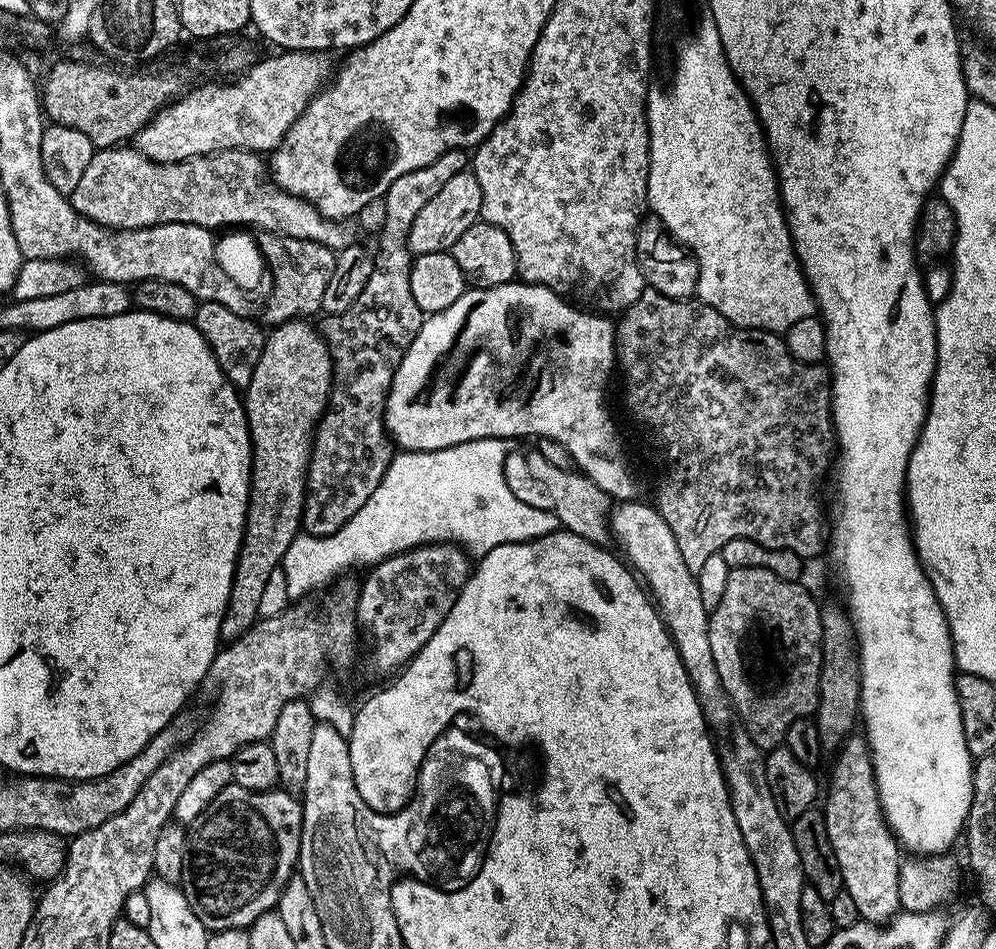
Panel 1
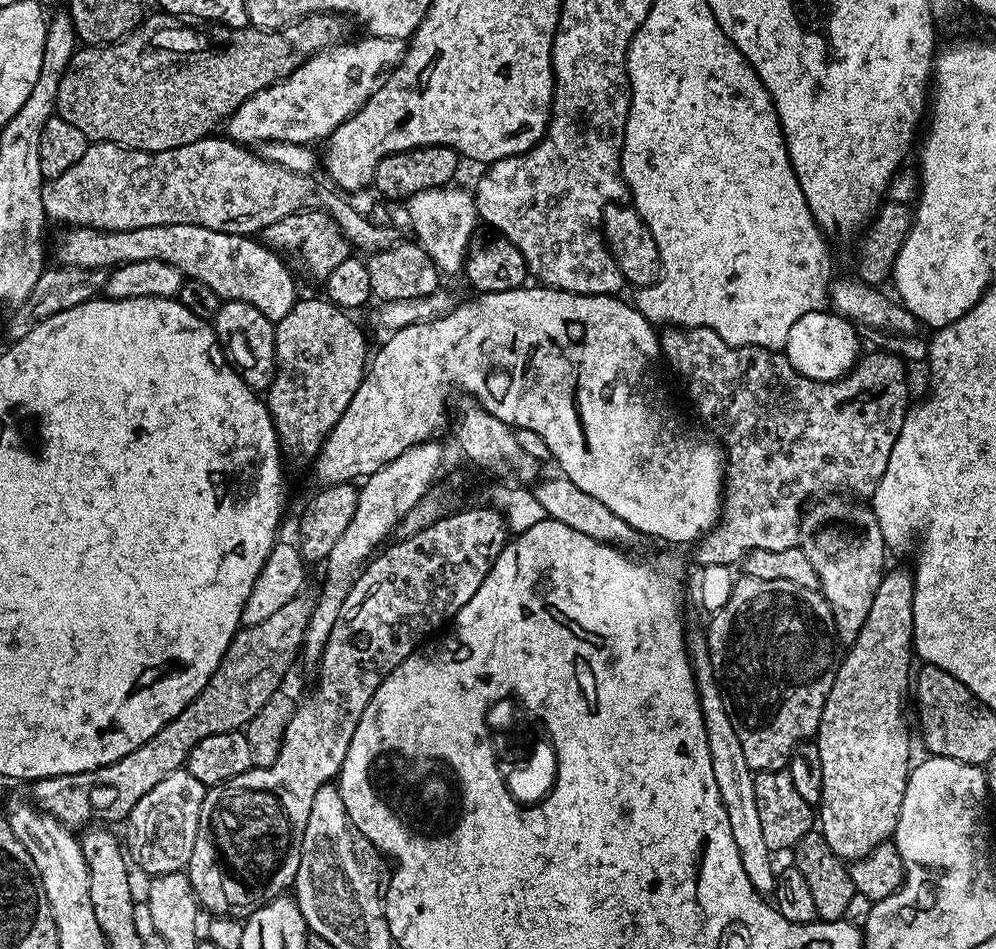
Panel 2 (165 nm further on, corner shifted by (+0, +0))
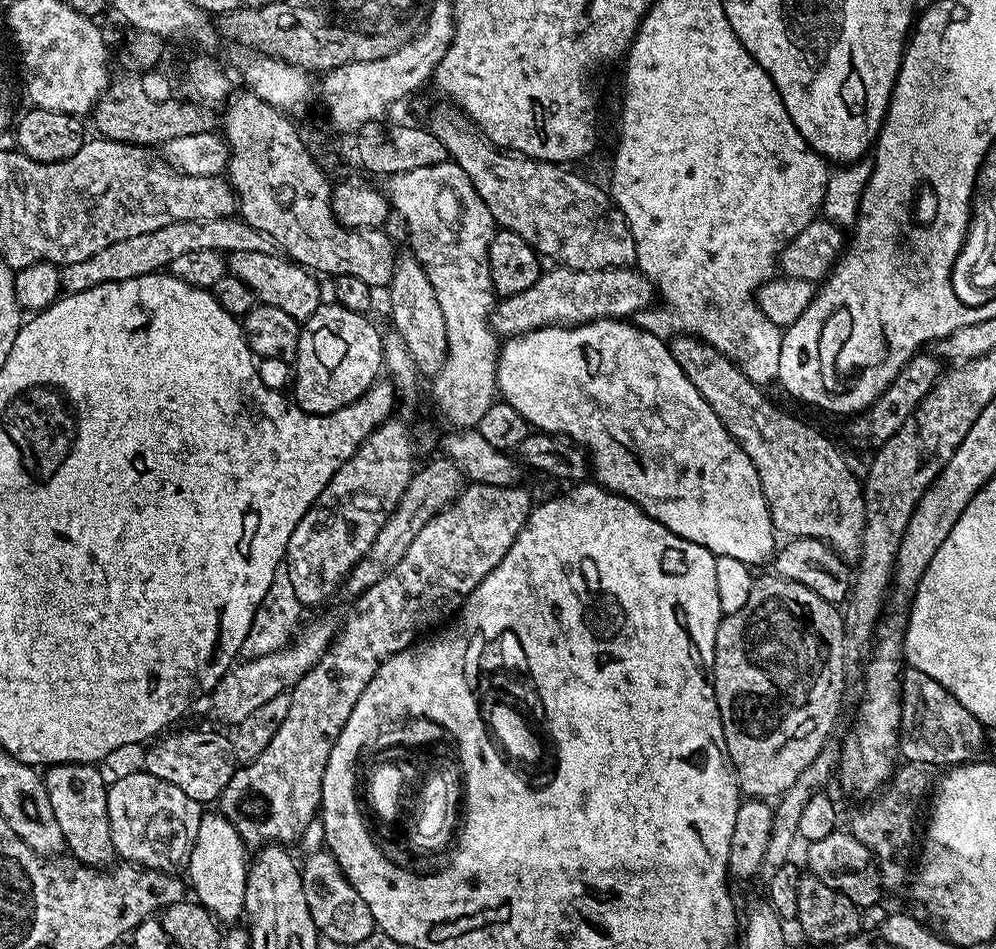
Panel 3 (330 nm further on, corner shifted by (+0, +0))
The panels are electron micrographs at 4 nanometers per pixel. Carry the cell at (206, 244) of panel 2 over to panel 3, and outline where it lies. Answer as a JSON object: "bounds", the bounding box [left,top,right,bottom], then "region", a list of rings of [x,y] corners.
{"bounds":[226,252,322,320],"region":[[[234,252],[227,257],[226,268],[231,275],[242,278],[242,282],[250,286],[259,303],[278,306],[278,310],[290,314],[290,318],[295,320],[309,320],[322,303],[320,284],[316,281],[319,279],[309,269],[283,254]]]}

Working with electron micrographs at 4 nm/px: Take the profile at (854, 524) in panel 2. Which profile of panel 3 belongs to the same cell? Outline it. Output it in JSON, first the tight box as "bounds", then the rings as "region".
{"bounds":[670,334,864,562],"region":[[[680,334],[671,341],[670,349],[674,362],[682,368],[682,374],[694,382],[698,394],[706,398],[710,410],[718,414],[724,429],[730,433],[746,450],[750,462],[758,470],[762,494],[768,503],[772,515],[773,529],[785,532],[785,537],[805,536],[829,544],[845,561],[852,562],[859,557],[862,530],[864,529],[864,489],[861,481],[856,480],[850,465],[844,456],[819,432],[811,428],[804,420],[796,416],[787,416],[780,408],[775,408],[764,397],[765,389],[756,384],[740,368],[732,363],[729,356],[724,356],[714,346],[710,346],[698,336]]]}

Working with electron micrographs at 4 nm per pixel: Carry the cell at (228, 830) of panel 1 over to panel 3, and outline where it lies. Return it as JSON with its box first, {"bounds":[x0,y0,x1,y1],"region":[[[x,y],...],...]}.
{"bounds":[219,483,534,850],"region":[[[469,483],[447,508],[425,519],[414,542],[406,546],[402,562],[390,569],[377,584],[355,597],[356,612],[345,618],[344,625],[338,628],[319,662],[290,690],[286,722],[278,726],[278,734],[270,738],[270,746],[266,746],[256,760],[237,767],[219,798],[219,813],[233,824],[249,849],[259,850],[266,844],[291,845],[291,840],[298,839],[311,826],[315,816],[317,819],[321,811],[322,774],[330,750],[334,750],[334,742],[338,742],[338,734],[342,734],[342,726],[346,726],[346,718],[350,718],[350,710],[354,710],[358,698],[362,698],[362,690],[370,686],[370,678],[374,678],[384,660],[417,643],[441,622],[455,617],[468,595],[496,569],[502,558],[506,558],[506,550],[514,546],[534,507],[533,493],[520,487]]]}

